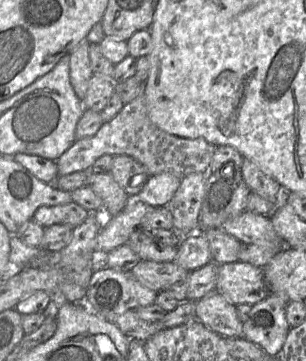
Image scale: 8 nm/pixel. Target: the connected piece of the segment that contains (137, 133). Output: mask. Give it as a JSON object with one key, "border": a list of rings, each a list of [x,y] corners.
{"border":[[[142,91],[134,100],[125,104],[112,120],[103,123],[96,134],[90,137],[76,139],[71,147],[55,161],[58,169],[58,176],[62,176],[79,171],[91,172],[90,169],[93,163],[103,155],[112,155],[113,157],[127,155],[142,164],[146,168],[149,176],[167,172],[179,178],[183,178],[191,173],[208,173],[215,148],[216,146],[208,143],[202,138],[182,138],[157,128],[148,117],[144,92]]]}

